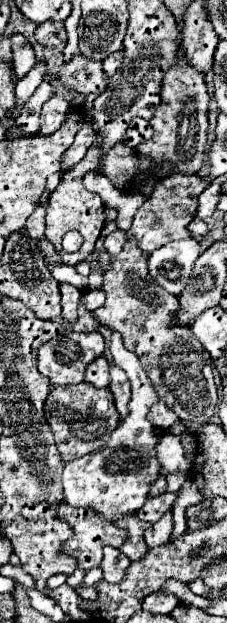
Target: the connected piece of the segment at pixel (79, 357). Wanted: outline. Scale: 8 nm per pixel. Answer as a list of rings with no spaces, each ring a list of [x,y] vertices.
[[[67,332],[39,348],[39,372],[55,386],[79,384],[87,364],[93,362],[93,358],[99,358],[103,348],[105,340],[99,332]]]

